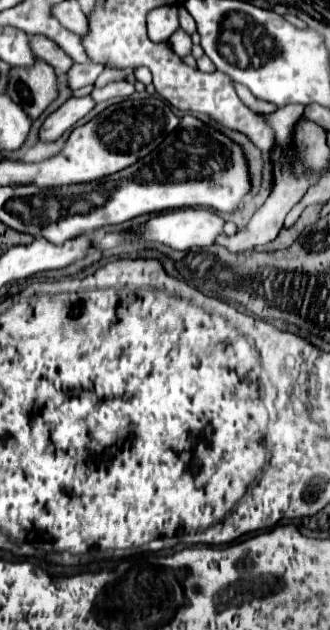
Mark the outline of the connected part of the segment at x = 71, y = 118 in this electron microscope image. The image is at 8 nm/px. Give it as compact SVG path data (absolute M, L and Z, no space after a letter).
M86 95L86 97L72 97L68 99L64 105L60 105L54 113L50 113L40 131L38 131L38 139L40 141L56 141L66 129L70 129L78 119L82 119L90 109L94 107L94 101Z

